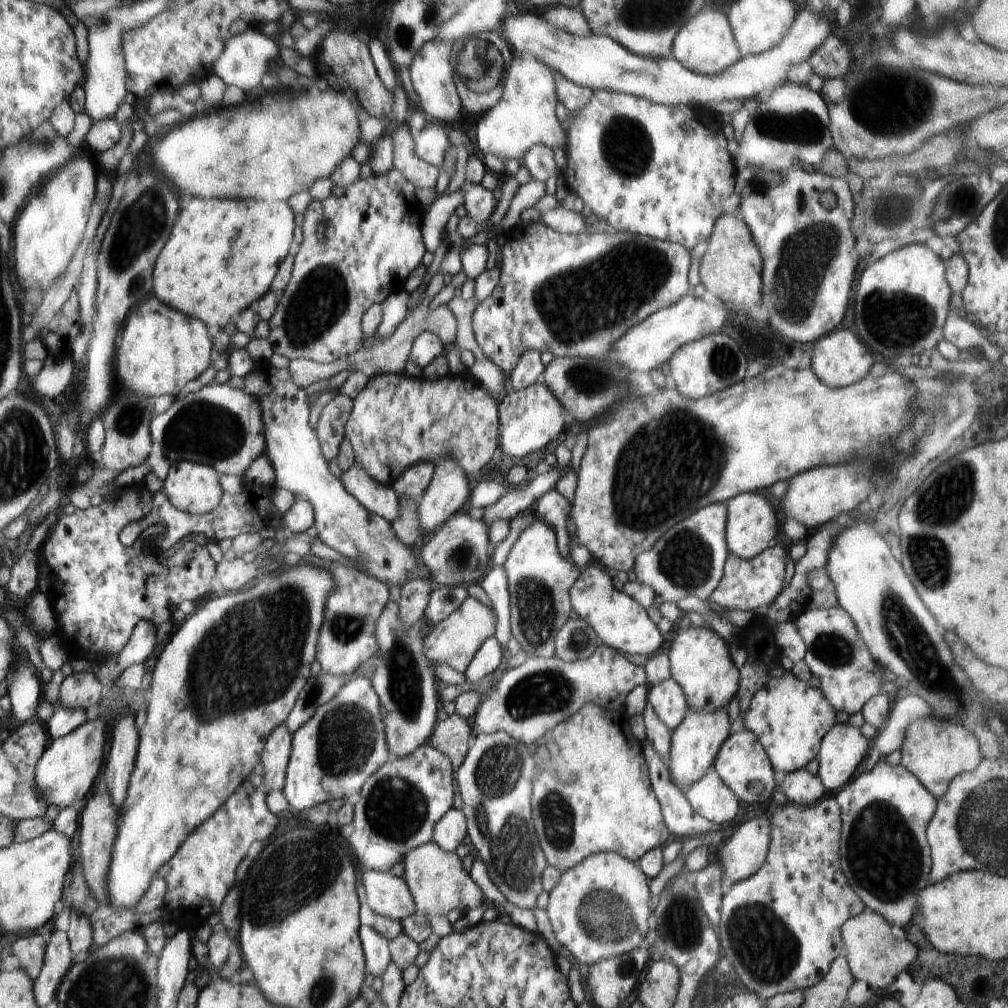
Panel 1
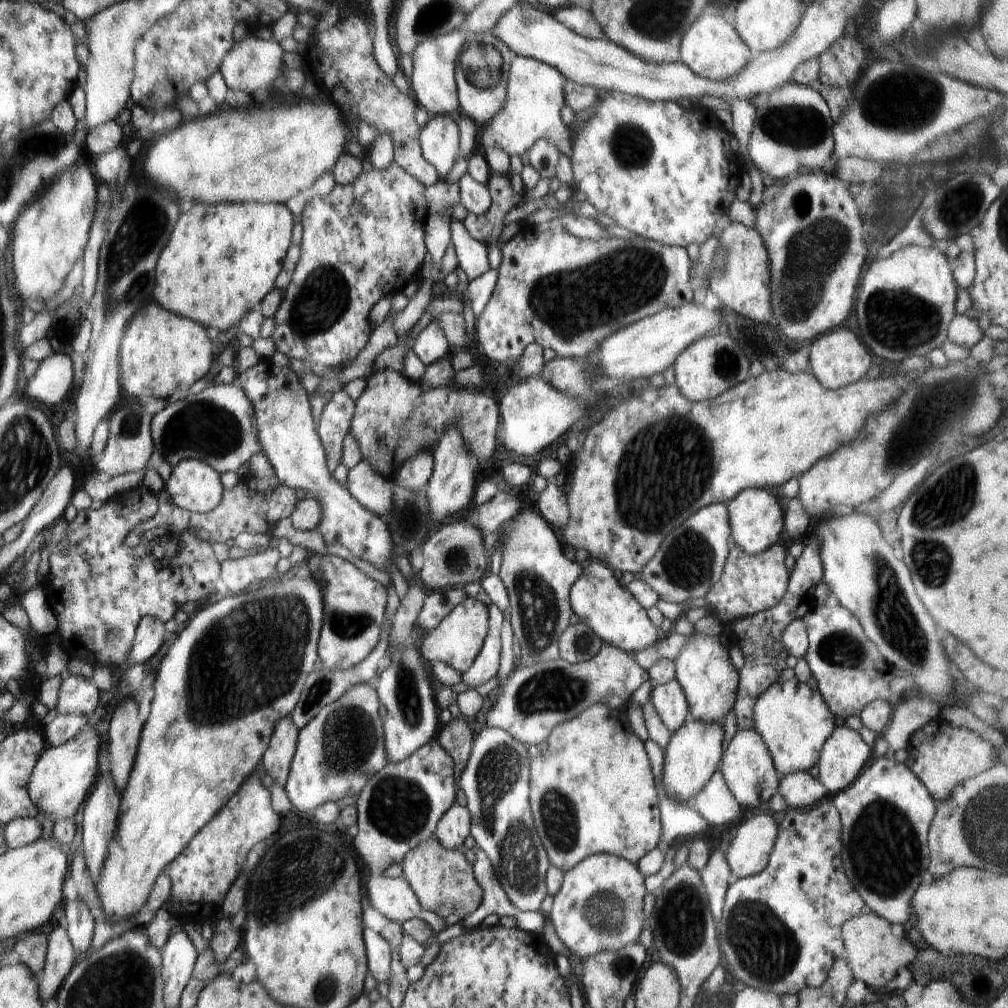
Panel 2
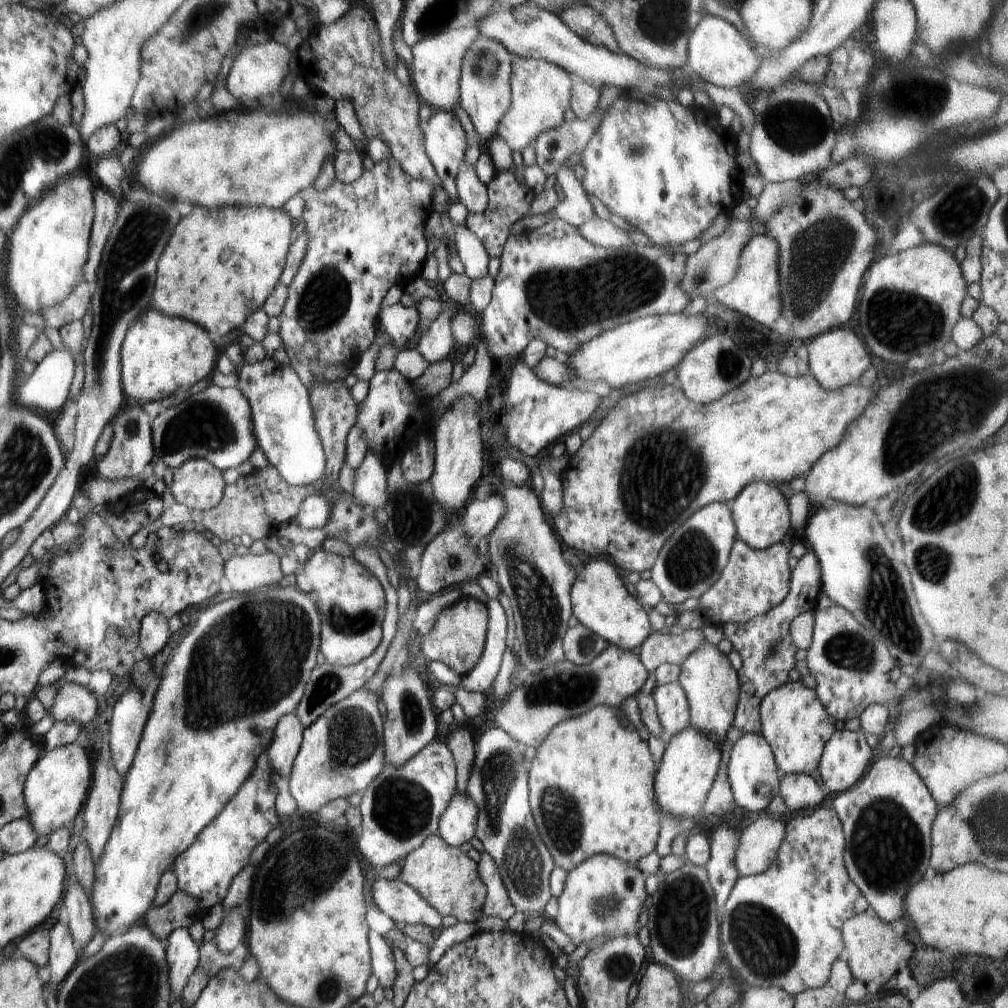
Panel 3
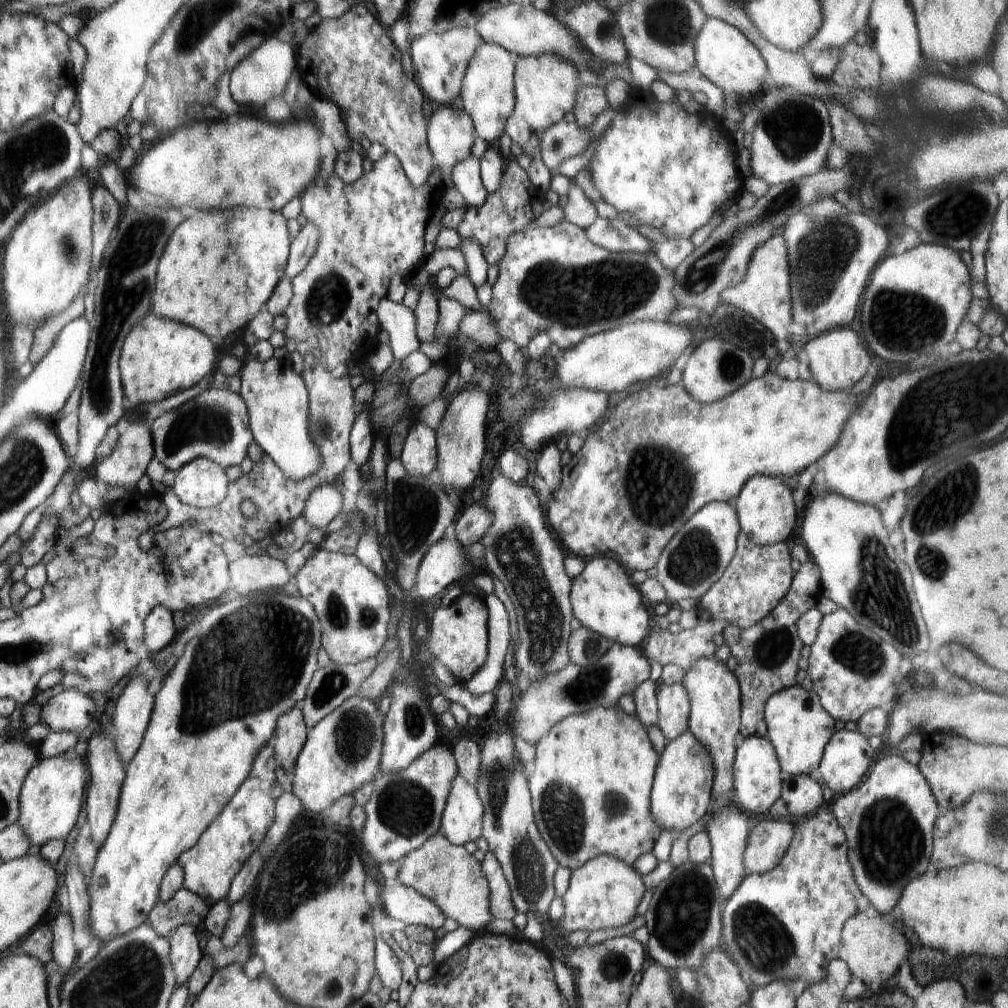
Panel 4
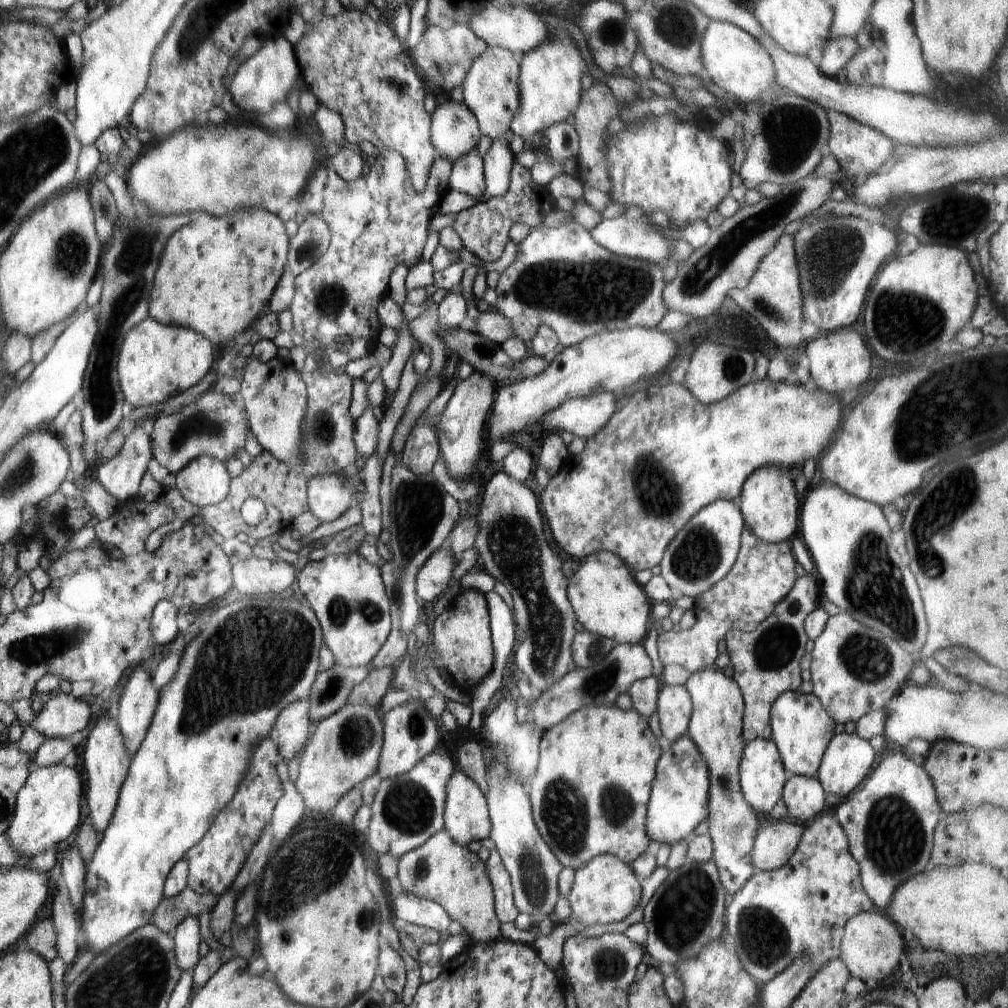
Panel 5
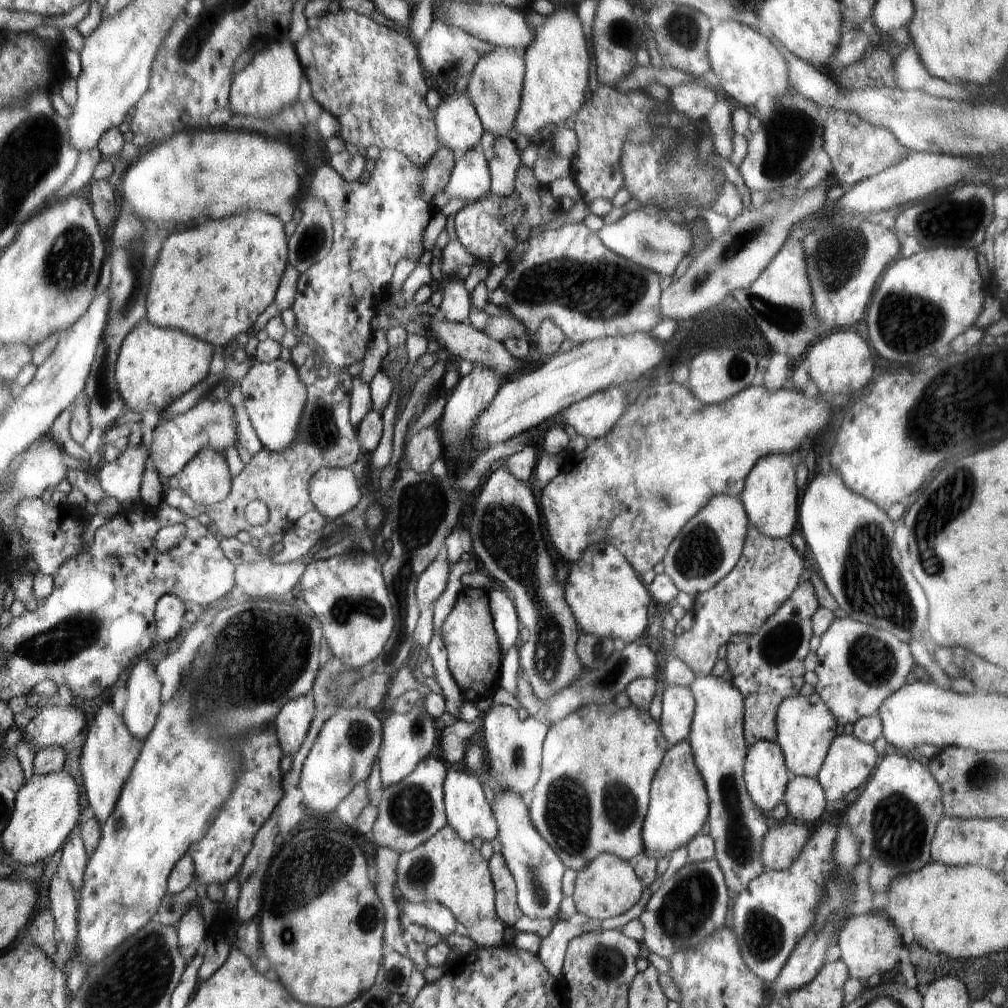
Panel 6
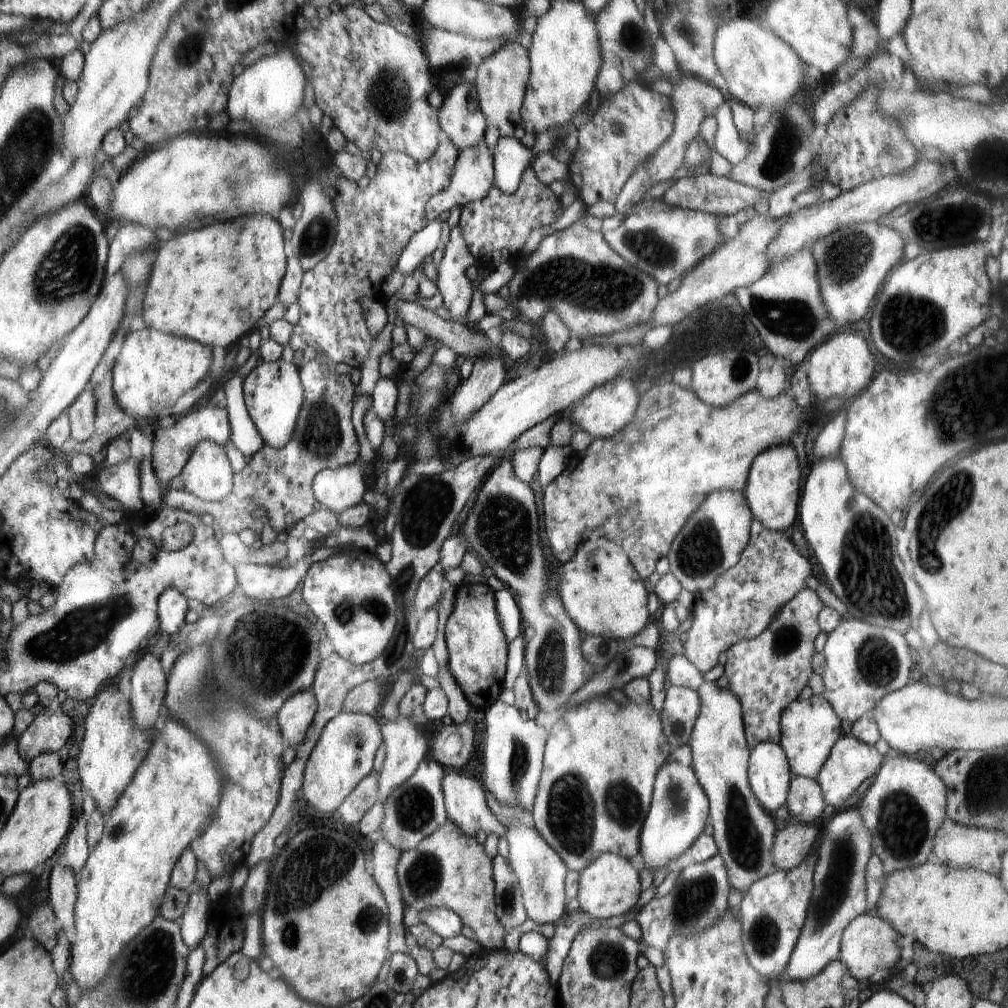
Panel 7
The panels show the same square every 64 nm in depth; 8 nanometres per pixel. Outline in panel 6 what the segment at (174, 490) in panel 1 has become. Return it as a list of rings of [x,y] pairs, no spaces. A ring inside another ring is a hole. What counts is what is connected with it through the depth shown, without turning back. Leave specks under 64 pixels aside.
[[[204,446],[177,474],[178,486],[200,506],[222,502],[230,494],[233,476],[225,454]]]

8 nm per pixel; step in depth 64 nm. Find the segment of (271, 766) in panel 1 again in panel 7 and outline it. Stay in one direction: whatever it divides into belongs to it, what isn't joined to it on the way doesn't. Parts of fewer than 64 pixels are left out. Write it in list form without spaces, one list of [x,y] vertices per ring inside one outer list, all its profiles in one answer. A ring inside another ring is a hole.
[[[311,688],[294,694],[277,713],[281,736],[291,748],[297,748],[306,737],[316,713],[315,695]]]

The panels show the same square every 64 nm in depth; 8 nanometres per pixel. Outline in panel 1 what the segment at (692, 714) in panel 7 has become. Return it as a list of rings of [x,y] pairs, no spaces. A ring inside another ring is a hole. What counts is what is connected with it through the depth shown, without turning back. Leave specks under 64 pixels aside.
[[[672,678],[649,686],[647,702],[654,708],[658,718],[673,731],[686,718],[689,704],[680,685]]]

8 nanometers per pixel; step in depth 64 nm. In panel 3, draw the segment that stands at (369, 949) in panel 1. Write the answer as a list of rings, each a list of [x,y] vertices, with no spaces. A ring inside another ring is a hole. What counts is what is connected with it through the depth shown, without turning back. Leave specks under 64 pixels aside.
[[[370,932],[370,954],[372,960],[372,973],[378,978],[380,986],[391,987],[396,982],[396,964],[391,950],[391,944],[384,942],[382,936]]]

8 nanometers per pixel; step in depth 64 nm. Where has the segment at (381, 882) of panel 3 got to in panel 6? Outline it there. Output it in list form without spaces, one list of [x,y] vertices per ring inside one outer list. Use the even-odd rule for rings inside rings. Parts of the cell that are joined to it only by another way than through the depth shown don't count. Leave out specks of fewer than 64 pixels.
[[[406,899],[399,900],[403,914],[410,922],[434,930],[444,940],[456,929],[457,920],[454,914],[441,904],[426,902],[426,904],[410,904]]]

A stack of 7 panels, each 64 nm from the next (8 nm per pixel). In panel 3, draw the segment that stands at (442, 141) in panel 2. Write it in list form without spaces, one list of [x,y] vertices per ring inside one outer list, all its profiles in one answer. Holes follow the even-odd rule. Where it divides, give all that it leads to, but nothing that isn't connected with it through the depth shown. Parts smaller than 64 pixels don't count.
[[[438,110],[432,112],[431,117],[420,123],[420,128],[424,132],[424,144],[426,154],[434,166],[434,170],[437,172],[437,181],[446,193],[450,194],[450,204],[455,204],[459,201],[458,191],[456,188],[455,176],[460,168],[460,164],[463,164],[466,150],[468,149],[468,137],[466,132],[462,128],[462,125],[458,118],[456,118],[454,112],[447,112]]]

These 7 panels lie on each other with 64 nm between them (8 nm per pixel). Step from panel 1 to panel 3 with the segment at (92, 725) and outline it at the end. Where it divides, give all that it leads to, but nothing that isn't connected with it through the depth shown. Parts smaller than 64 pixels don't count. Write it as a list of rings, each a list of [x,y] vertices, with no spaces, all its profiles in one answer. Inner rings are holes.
[[[69,744],[68,746],[58,748],[58,750],[42,754],[40,760],[33,767],[32,772],[29,773],[28,780],[25,781],[27,819],[34,826],[38,837],[48,835],[50,838],[60,828],[68,828],[74,822],[76,814],[80,812],[80,802],[86,800],[86,794],[89,794],[90,782],[92,782],[92,764],[90,764],[85,744]]]

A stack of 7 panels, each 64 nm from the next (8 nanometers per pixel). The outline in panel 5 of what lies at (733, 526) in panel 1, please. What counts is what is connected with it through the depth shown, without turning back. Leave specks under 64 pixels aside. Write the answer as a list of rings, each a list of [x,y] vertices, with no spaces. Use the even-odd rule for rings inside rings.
[[[764,466],[754,470],[743,483],[741,494],[737,499],[742,518],[746,522],[745,526],[750,528],[750,532],[763,542],[771,544],[790,541],[796,535],[800,504],[794,494],[794,484],[792,484],[794,476],[796,474],[788,468],[778,470],[778,466],[774,468]]]

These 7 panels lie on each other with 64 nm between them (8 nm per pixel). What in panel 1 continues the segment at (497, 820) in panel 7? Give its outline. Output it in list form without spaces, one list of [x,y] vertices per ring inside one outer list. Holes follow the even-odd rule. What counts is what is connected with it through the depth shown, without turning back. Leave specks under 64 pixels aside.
[[[452,807],[434,825],[432,841],[434,841],[444,852],[455,852],[462,844],[467,834],[466,816],[458,808]]]

